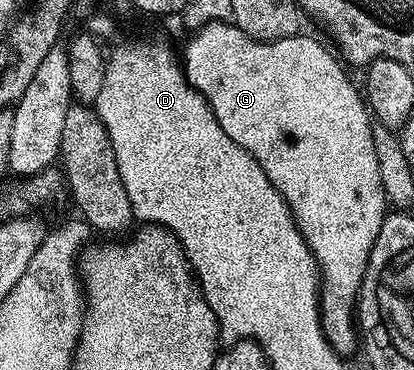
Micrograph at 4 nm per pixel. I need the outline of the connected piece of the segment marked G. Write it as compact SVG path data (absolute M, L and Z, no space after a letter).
M224 22L222 24L206 24L204 28L198 29L192 36L195 37L184 46L183 52L181 51L183 73L187 75L191 87L198 90L210 102L217 122L221 122L221 130L225 130L225 134L229 134L229 138L233 138L233 142L237 142L237 146L249 150L249 154L253 154L253 158L257 158L257 162L261 166L261 170L265 170L269 182L273 182L273 186L281 194L281 198L285 198L285 202L291 211L291 217L295 219L295 225L301 230L313 258L319 264L321 277L319 317L323 323L325 338L336 352L348 354L347 352L357 348L357 328L356 325L355 328L351 325L351 315L354 317L357 312L357 297L359 288L363 285L365 266L369 262L373 242L377 242L377 234L381 230L383 217L388 215L389 212L389 201L381 186L381 170L377 168L377 150L373 150L373 134L371 133L373 117L364 97L361 95L360 89L359 92L355 89L354 82L343 73L342 66L344 67L344 65L337 58L337 61L335 61L331 54L332 49L330 47L327 49L325 45L318 44L313 37L306 36L306 34L300 34L293 38L281 38L280 40L254 40L249 38L249 34L245 34L234 22Z

